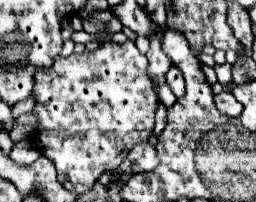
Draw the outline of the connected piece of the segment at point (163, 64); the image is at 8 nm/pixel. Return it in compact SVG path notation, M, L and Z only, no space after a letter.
M155 34L151 38L151 48L147 52L147 60L149 60L149 68L147 68L149 78L163 80L163 84L165 84L165 72L171 68L171 60L167 58L167 54L161 48L161 34Z

